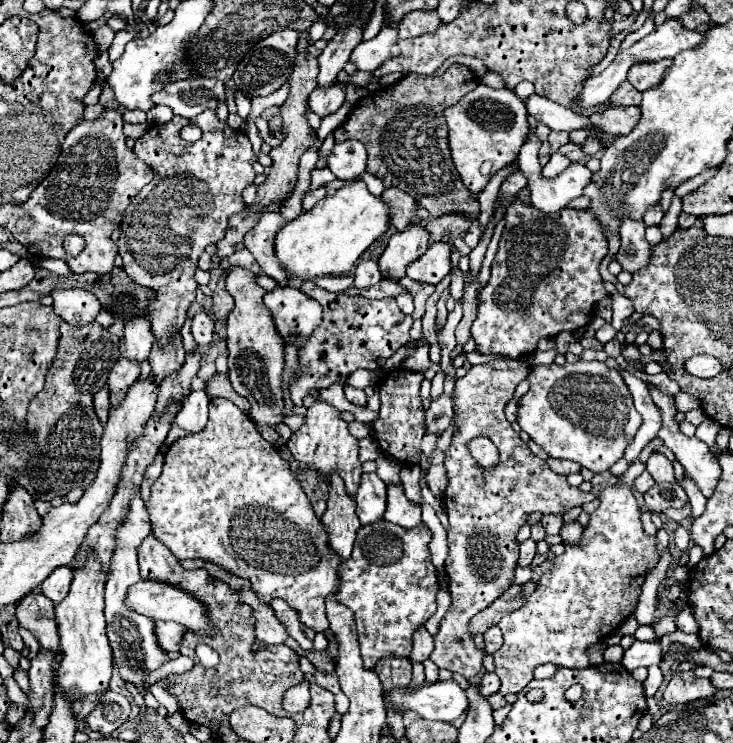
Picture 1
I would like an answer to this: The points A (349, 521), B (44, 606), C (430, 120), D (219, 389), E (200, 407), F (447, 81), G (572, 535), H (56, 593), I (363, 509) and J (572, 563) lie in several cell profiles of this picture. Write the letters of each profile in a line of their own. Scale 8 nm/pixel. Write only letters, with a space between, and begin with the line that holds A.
A
B
C F
D
E
G
H
I
J

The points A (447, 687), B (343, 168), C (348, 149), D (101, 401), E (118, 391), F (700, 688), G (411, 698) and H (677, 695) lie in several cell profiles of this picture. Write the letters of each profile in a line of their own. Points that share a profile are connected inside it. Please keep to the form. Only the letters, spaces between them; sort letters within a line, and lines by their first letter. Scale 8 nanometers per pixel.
A G
B C
D
E
F H

